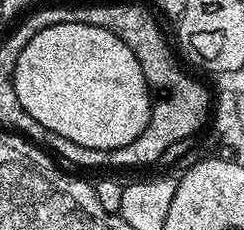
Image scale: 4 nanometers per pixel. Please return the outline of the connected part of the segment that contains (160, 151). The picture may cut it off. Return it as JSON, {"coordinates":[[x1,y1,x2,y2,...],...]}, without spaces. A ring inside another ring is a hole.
{"coordinates":[[180,86,177,95,172,95,159,108,151,109,151,116,141,134,129,145,117,149,85,149,69,141,69,137,61,137,61,133,53,133,45,128,35,132,29,138,32,143,46,149,52,156,60,160,61,158,72,159,79,167,147,167,150,163,155,163,158,159,162,160,167,155,163,147,171,151,167,143,175,149,179,147,175,139,183,143,179,135,189,139,188,132,191,131,191,127,195,127,195,115,191,115,191,107,183,107,183,103,213,103,213,95,207,87,198,91,192,87]]}

